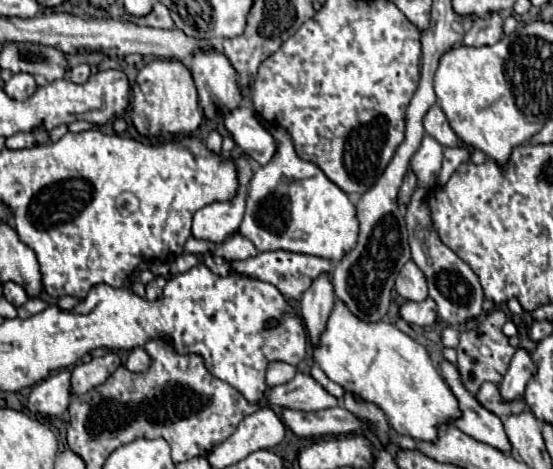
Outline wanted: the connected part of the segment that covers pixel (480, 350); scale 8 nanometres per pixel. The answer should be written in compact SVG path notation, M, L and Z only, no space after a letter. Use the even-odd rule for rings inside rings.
M493 310L485 316L485 320L475 330L461 330L459 334L459 346L457 346L457 368L461 372L461 380L467 386L471 394L477 394L479 386L483 382L495 382L499 384L503 374L507 372L507 366L515 354L515 348L509 344L507 336L501 332L505 324L505 314L501 310Z

